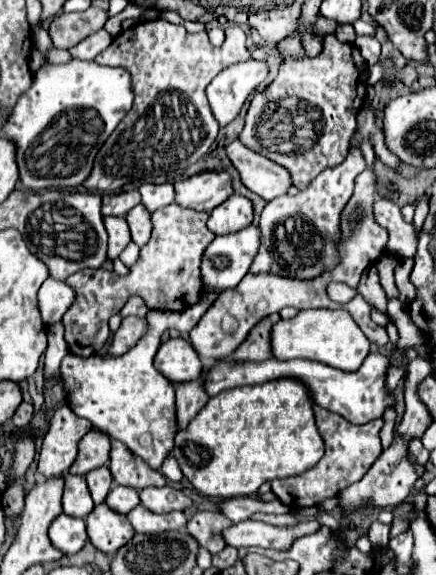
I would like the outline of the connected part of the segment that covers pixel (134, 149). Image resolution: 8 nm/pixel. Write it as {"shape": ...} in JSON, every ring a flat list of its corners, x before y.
{"shape":[[162,18,140,20,120,32,112,44,96,56,96,62,120,66,130,72,134,106,100,148,96,166,84,186,90,192,116,192,128,184,128,180,162,176,198,162,218,134,206,98,206,86,220,70,248,58,250,52,238,26,228,26,226,42,220,48,212,46,208,32,190,34,184,26,170,24]]}

